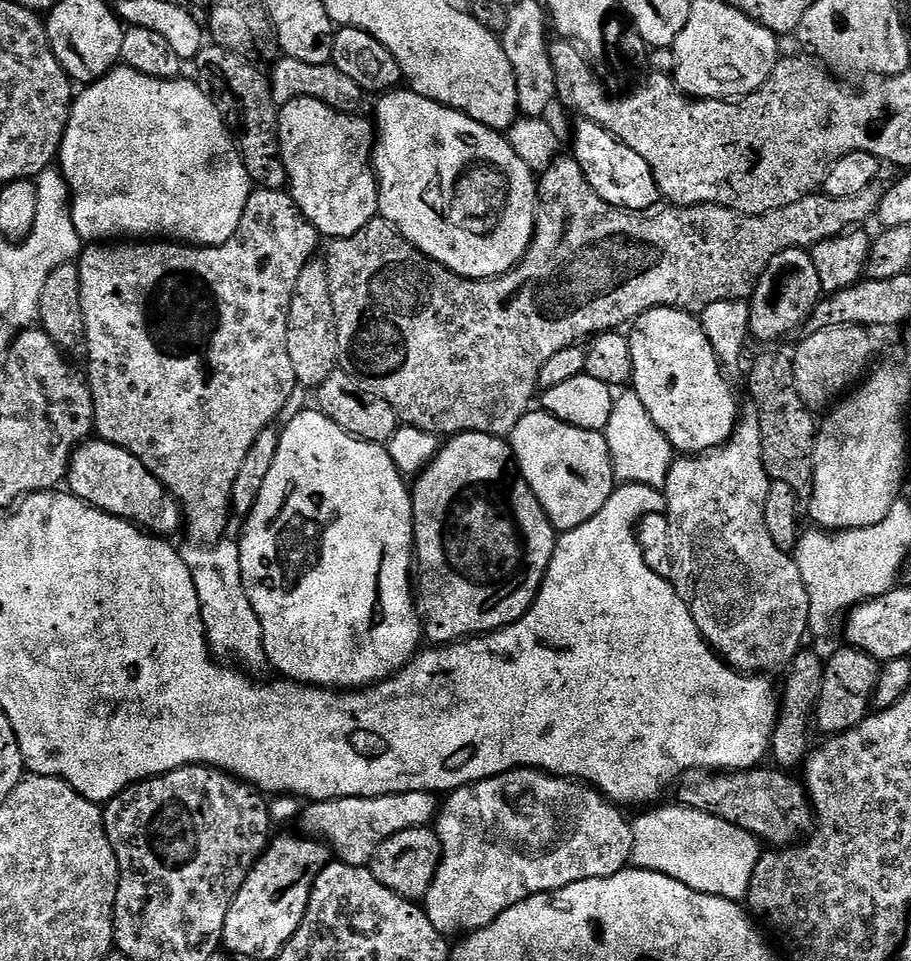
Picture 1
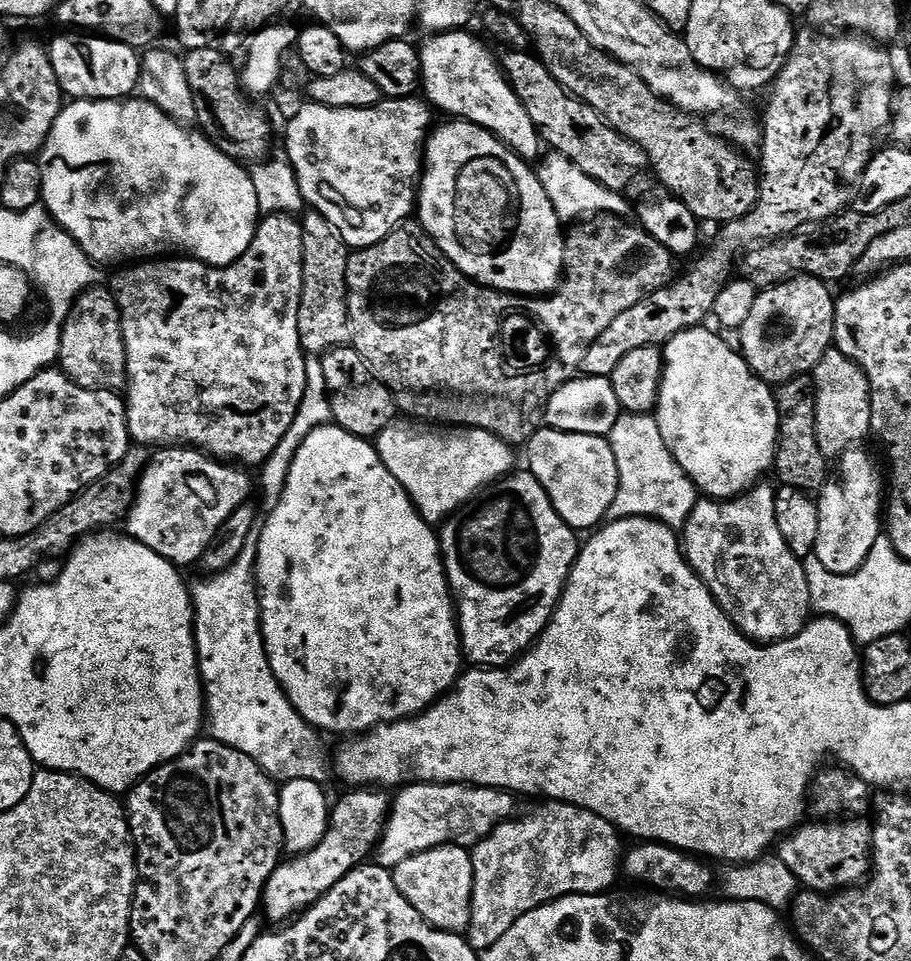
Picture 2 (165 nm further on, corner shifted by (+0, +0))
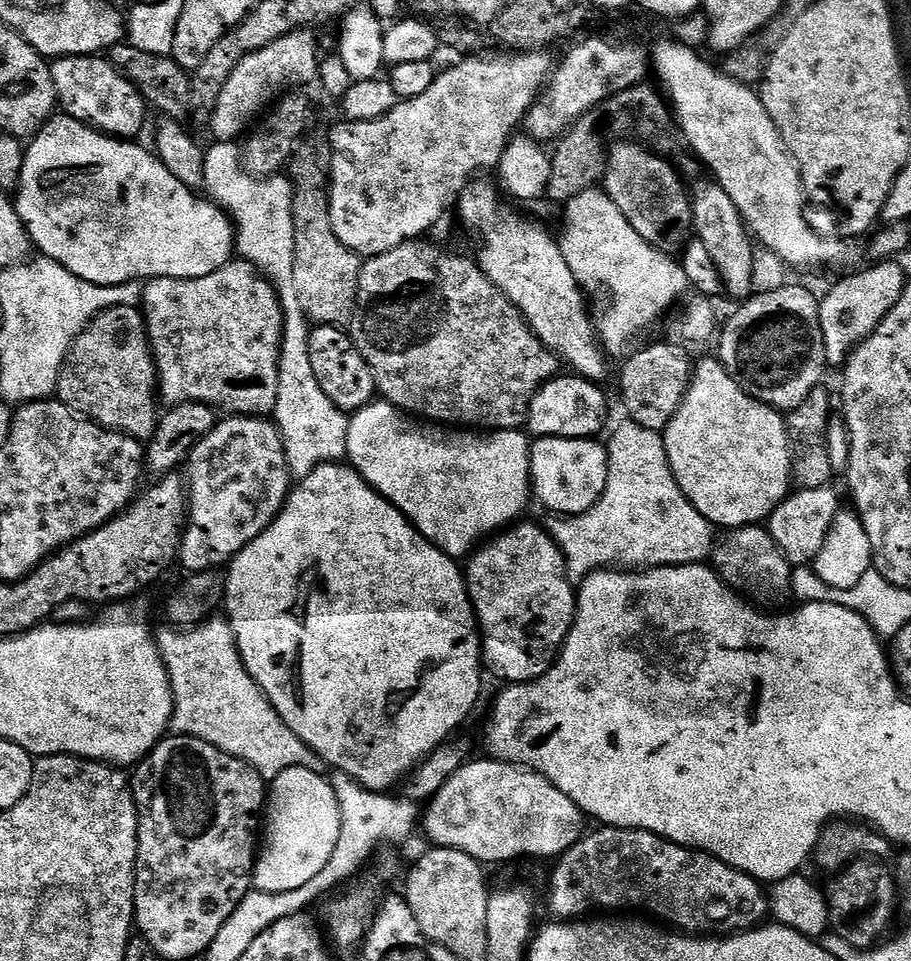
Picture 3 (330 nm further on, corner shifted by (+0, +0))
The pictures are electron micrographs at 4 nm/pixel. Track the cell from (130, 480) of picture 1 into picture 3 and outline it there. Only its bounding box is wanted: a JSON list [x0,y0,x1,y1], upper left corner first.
[178,415,294,574]

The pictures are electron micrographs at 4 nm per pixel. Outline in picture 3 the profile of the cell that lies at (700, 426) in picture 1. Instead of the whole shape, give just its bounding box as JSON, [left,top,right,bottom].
[662,359,794,530]

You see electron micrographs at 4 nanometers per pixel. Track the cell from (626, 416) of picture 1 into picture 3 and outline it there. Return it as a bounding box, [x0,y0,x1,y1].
[550,419,714,578]

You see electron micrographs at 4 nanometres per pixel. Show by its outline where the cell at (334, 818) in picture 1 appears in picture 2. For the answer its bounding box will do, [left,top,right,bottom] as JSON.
[374,784,517,870]

